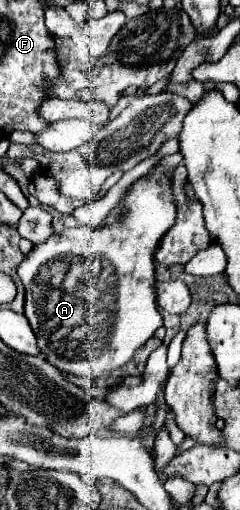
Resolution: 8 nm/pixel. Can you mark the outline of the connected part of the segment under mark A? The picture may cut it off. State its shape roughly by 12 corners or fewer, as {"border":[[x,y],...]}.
{"border":[[164,156],[114,224],[18,266],[60,372],[98,378],[162,326],[156,250],[176,222]]}

